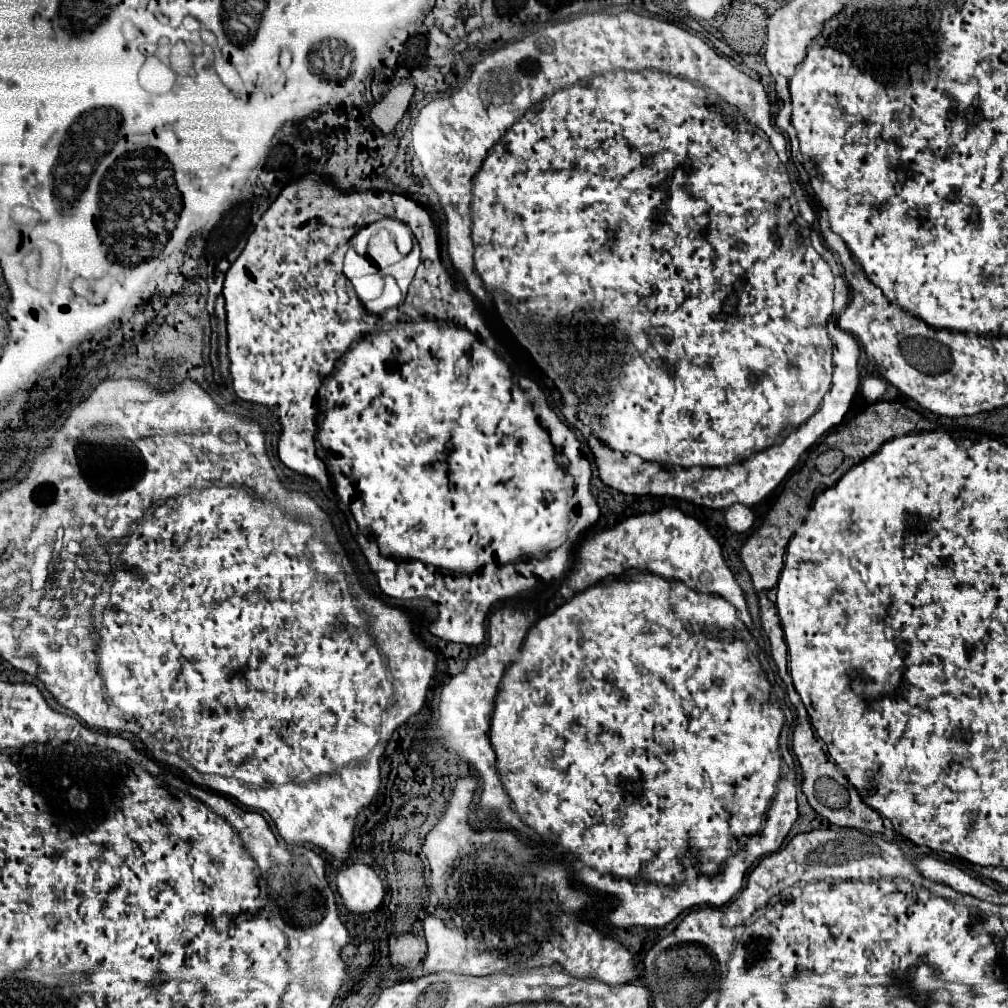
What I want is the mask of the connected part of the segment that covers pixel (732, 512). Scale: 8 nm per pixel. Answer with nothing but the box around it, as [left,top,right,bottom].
[725,504,753,532]

